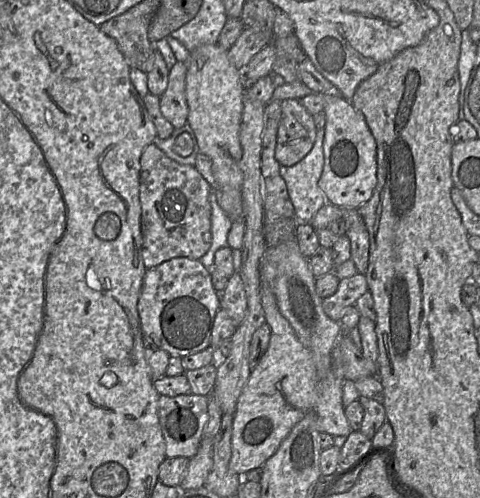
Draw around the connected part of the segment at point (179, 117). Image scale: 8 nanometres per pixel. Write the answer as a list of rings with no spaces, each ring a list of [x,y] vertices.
[[[177,61],[169,70],[167,88],[160,96],[161,113],[176,129],[182,128],[188,119],[186,72],[186,64]]]

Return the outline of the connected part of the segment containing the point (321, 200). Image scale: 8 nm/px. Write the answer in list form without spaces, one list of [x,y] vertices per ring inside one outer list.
[[[324,130],[317,131],[312,150],[300,162],[290,167],[280,166],[280,175],[286,182],[298,222],[310,223],[316,213],[327,203],[330,203],[318,185],[324,167],[324,139]]]

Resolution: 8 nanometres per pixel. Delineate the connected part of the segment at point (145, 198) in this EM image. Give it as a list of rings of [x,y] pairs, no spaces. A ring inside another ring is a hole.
[[[155,142],[145,147],[140,158],[139,199],[141,204],[141,255],[147,269],[178,257],[198,260],[207,253],[212,239],[209,201],[211,190],[211,186],[195,166],[180,164],[170,159]]]

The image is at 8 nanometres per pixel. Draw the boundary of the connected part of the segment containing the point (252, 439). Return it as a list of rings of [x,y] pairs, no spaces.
[[[261,278],[261,301],[266,322],[271,329],[268,349],[260,361],[252,366],[250,376],[238,398],[233,419],[231,471],[241,475],[249,470],[261,468],[279,448],[291,429],[306,415],[315,415],[317,430],[332,436],[348,437],[353,431],[344,413],[342,401],[344,376],[332,364],[327,373],[319,373],[311,352],[300,342],[289,321],[280,313],[276,298],[265,278]]]

